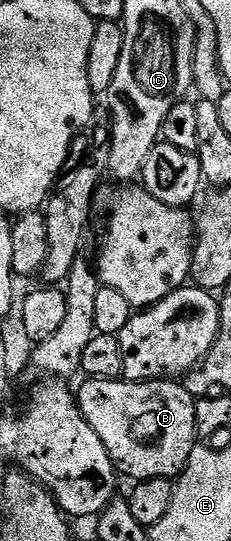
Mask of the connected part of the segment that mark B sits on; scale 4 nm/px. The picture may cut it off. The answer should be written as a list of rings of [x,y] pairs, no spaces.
[[[87,379],[84,380],[84,382],[84,385],[81,386],[80,389],[77,389],[79,409],[83,413],[83,418],[89,423],[89,427],[93,427],[93,431],[97,431],[101,443],[105,443],[105,451],[109,451],[111,460],[115,463],[116,470],[118,470],[122,476],[124,473],[125,476],[132,477],[132,482],[135,483],[148,481],[149,479],[161,479],[162,477],[168,479],[178,478],[179,474],[182,473],[183,468],[187,465],[189,455],[195,449],[197,444],[193,397],[190,397],[190,395],[179,386],[180,382],[175,379],[164,379],[162,381],[128,381],[126,379],[117,381],[96,381],[94,379]]]

